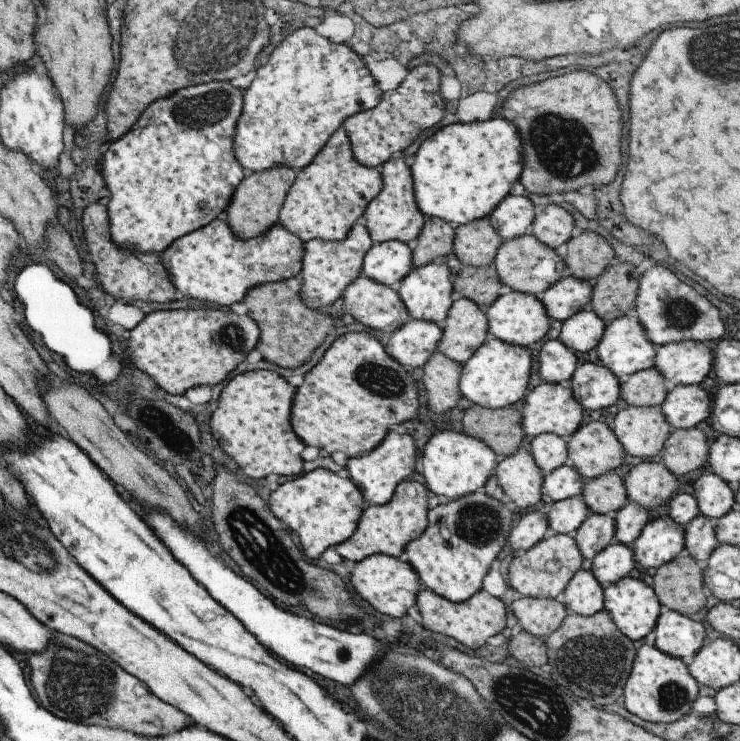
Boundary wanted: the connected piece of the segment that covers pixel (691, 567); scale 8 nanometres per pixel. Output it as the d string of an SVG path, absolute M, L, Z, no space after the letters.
M687 553L657 568L651 586L659 603L688 617L709 606L703 569Z

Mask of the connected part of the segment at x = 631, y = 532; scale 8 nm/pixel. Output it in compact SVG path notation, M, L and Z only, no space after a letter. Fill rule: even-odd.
M629 501L624 508L613 514L616 520L615 542L631 545L642 534L644 526L650 521L650 510L642 508L640 504Z

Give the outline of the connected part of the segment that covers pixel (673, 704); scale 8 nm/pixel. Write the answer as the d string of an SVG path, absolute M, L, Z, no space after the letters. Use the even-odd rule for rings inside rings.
M640 643L632 672L627 680L623 702L634 716L654 723L670 724L694 712L692 704L698 698L700 684L682 660L664 654L655 645Z

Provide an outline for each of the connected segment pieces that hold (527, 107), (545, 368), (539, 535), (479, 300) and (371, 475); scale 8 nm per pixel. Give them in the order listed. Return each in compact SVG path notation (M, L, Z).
M576 70L520 86L506 98L502 116L516 124L520 132L524 170L519 181L528 192L576 192L584 186L600 186L600 182L608 184L616 178L622 162L622 114L614 90L594 73Z
M559 339L548 340L538 358L538 376L547 383L569 383L577 369L576 355Z
M539 510L528 512L517 521L514 530L510 530L510 536L506 537L507 550L525 552L550 536L550 530L546 513Z
M495 263L490 264L490 266L485 266L482 268L474 268L472 266L466 266L459 269L453 275L453 291L458 292L460 296L468 298L478 304L482 308L488 308L494 304L494 301L505 293L509 293L511 289L502 284L498 272L496 272Z
M389 431L380 446L364 456L350 457L345 468L348 470L352 482L360 488L366 502L383 505L392 500L398 484L411 478L414 473L419 473L416 470L417 460L417 447L414 438L409 433L398 434Z

